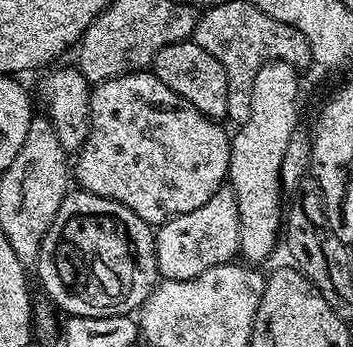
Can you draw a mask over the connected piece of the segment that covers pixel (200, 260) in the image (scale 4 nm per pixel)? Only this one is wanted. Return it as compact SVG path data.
M222 188L194 212L171 218L155 231L156 269L161 279L190 280L215 266L226 266L240 254L238 200L231 188Z

